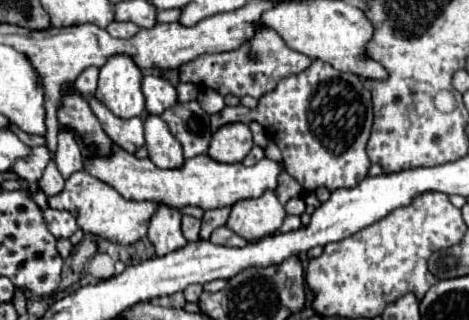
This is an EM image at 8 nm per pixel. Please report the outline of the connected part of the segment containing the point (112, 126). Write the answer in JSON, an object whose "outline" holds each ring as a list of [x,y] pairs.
{"outline":[[[85,97],[95,113],[95,117],[99,119],[99,123],[103,125],[103,131],[111,137],[111,141],[115,145],[119,145],[121,149],[135,153],[143,143],[143,121],[141,117],[131,117],[131,119],[121,119],[117,115],[113,115],[97,97]]]}

